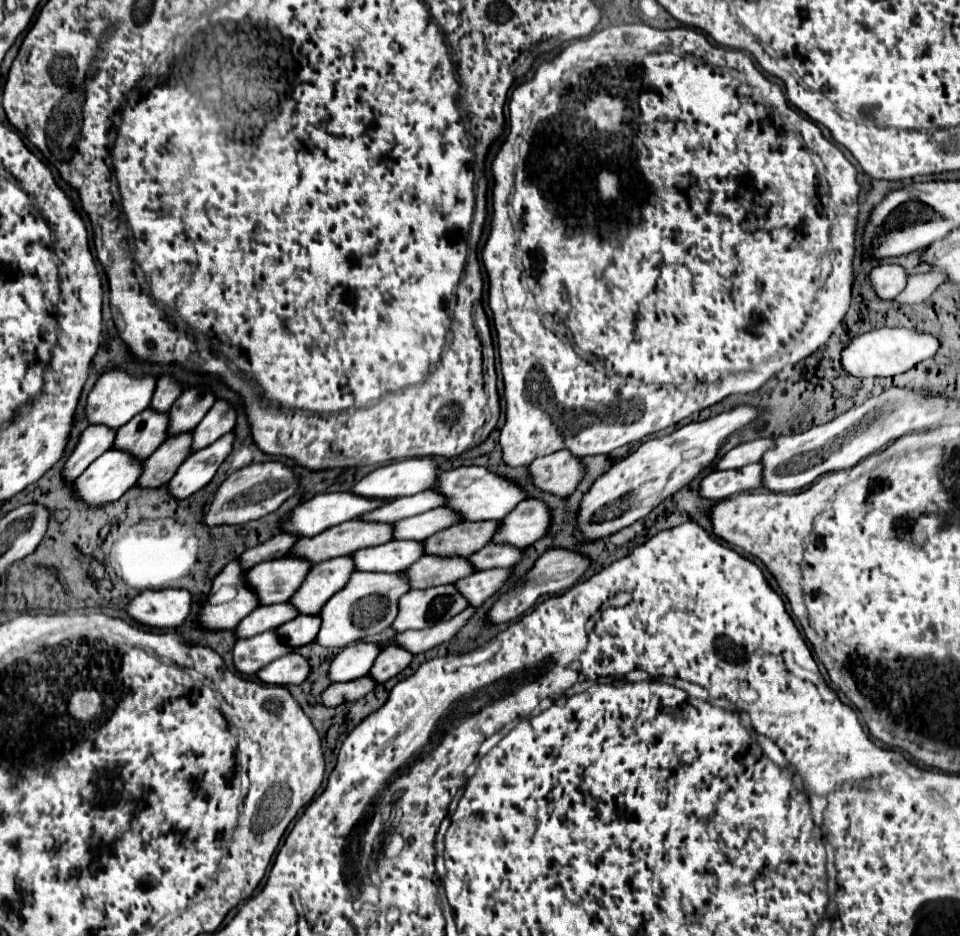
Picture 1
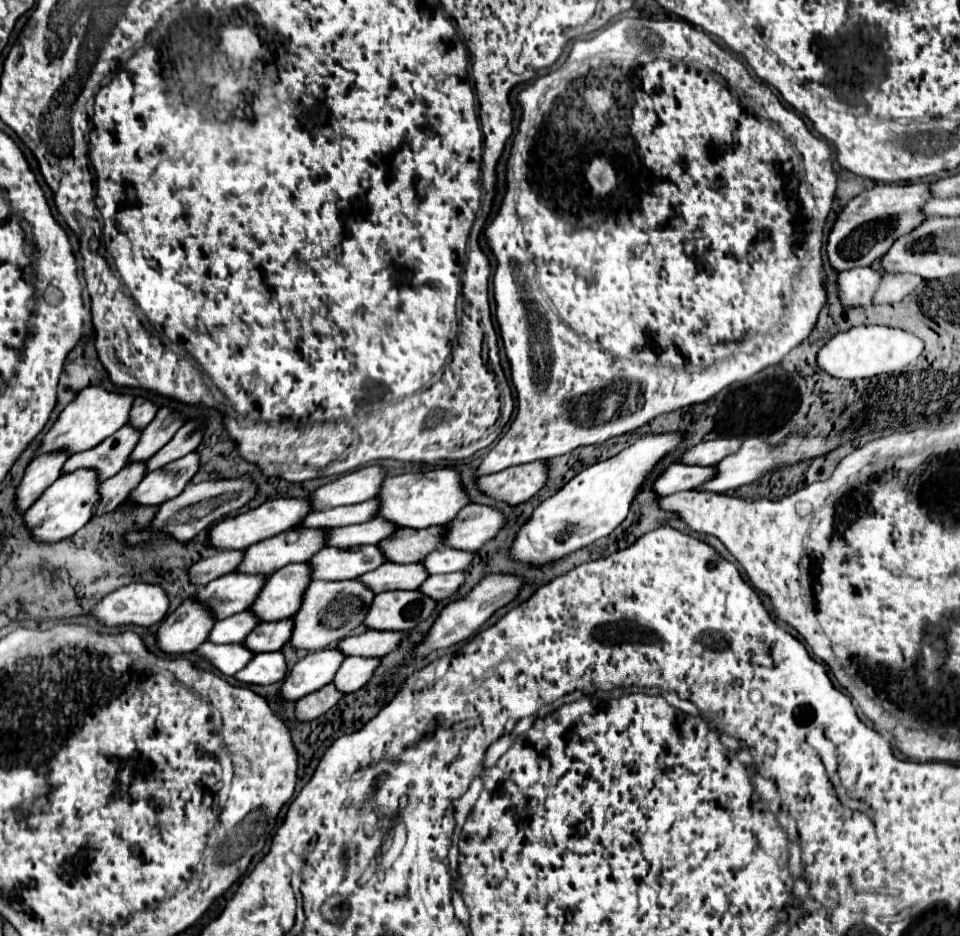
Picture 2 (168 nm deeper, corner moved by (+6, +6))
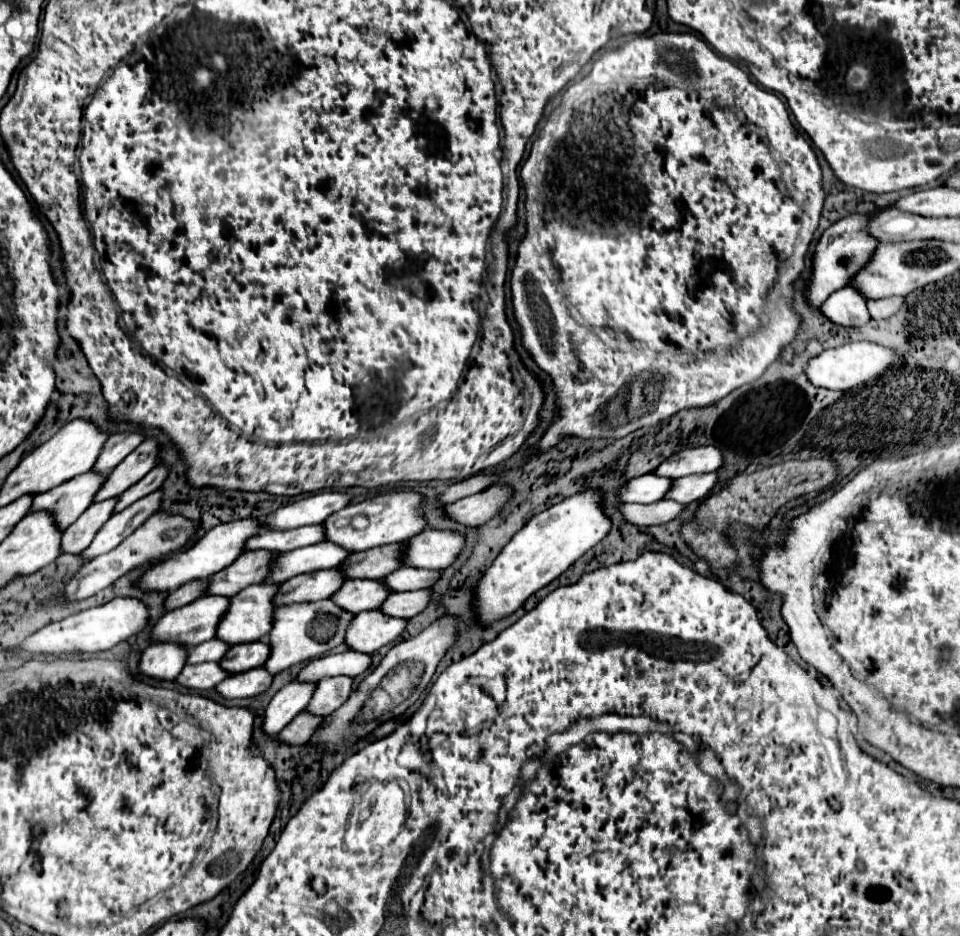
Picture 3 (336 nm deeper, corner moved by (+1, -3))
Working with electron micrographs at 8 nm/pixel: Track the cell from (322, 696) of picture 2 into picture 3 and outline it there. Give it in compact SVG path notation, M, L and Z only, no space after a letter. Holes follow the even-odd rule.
M303 711L279 735L275 735L275 739L279 743L287 743L291 747L293 745L305 745L319 725L321 725L321 717Z

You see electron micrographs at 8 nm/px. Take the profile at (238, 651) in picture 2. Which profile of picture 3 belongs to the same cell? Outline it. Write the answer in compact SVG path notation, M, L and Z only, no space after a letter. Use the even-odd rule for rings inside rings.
M199 663L199 665L185 665L175 681L187 689L205 691L205 689L213 689L227 675L229 673L223 671L219 663Z

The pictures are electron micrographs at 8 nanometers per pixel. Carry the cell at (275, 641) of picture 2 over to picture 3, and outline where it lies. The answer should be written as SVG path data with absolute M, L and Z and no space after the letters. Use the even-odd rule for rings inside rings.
M253 641L253 643L243 643L243 645L229 647L227 655L223 655L219 665L223 669L227 669L227 673L243 673L243 671L265 665L267 659L269 659L267 643Z

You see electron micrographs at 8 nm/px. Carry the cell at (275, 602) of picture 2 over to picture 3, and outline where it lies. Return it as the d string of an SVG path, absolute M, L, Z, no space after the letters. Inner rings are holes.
M251 585L231 597L231 607L219 621L215 637L231 647L263 639L271 631L275 609L271 599L277 589L277 585Z

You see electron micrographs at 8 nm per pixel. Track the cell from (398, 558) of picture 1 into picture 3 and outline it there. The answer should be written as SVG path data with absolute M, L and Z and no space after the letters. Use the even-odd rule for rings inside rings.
M339 569L297 575L295 579L289 579L279 587L273 603L277 607L283 607L287 603L313 603L319 599L327 599L343 585L343 581L345 577Z

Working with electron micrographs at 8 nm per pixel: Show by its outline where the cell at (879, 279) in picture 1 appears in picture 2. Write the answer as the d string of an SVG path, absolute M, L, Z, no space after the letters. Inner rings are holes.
M852 268L840 272L838 276L838 296L844 306L868 306L872 304L874 290L878 290L878 282L882 274L874 268Z

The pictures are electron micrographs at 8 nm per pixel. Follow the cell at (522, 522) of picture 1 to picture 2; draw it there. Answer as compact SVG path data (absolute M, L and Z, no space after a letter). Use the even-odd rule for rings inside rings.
M468 504L450 524L444 544L460 550L480 550L506 526L504 512L486 504Z

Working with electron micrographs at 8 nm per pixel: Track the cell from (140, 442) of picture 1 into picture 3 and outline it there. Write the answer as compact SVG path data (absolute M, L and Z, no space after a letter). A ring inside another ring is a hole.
M95 471L77 475L75 479L55 487L53 491L35 495L29 513L35 513L35 511L51 513L55 517L55 525L63 531L93 503L93 497L103 485L103 481L105 481L105 475Z

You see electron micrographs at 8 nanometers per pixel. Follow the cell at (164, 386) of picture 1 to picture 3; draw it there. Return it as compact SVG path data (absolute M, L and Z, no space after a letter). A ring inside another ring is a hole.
M115 433L107 439L103 445L103 451L99 453L99 459L95 461L93 469L95 473L109 473L115 469L123 457L127 457L139 443L143 441L141 433Z

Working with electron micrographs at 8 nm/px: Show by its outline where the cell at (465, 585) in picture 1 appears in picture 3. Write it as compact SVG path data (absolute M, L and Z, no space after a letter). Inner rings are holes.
M429 589L407 591L407 593L391 593L383 601L383 607L379 607L379 611L383 611L385 615L391 615L391 617L399 617L399 619L411 619L425 609L429 599L431 599Z

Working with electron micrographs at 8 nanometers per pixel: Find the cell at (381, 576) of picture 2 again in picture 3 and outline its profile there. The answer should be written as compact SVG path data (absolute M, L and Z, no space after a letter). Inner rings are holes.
M349 579L343 583L339 591L335 591L335 597L329 597L329 599L333 599L337 607L343 607L345 611L351 611L357 615L361 611L379 609L389 593L391 591L379 581Z

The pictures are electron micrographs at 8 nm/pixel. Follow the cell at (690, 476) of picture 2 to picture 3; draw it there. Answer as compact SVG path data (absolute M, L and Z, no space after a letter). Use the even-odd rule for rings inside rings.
M647 473L635 479L629 479L617 493L621 503L655 503L663 499L663 495L671 489L671 479L657 477L655 473Z

